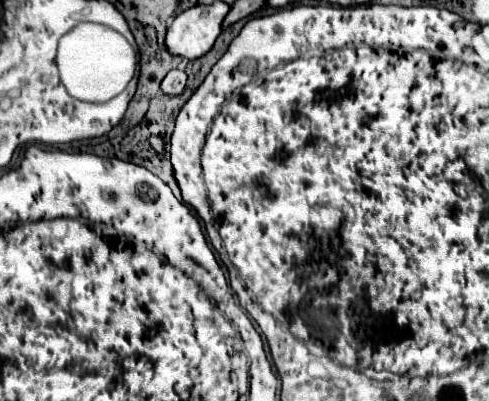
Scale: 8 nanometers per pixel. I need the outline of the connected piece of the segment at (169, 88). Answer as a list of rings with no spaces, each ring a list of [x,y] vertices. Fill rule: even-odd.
[[[173,69],[173,71],[169,71],[169,73],[165,75],[165,79],[163,79],[163,83],[161,83],[161,89],[163,89],[165,95],[173,97],[173,95],[179,95],[179,93],[183,91],[185,81],[187,81],[185,71],[183,71],[183,69]]]

